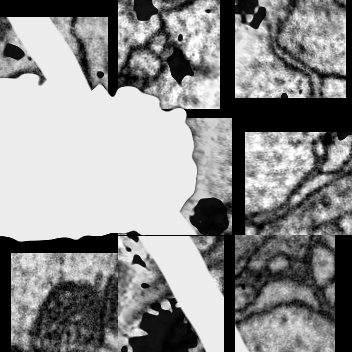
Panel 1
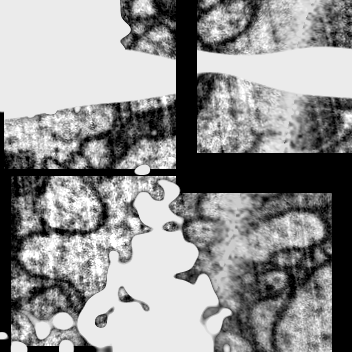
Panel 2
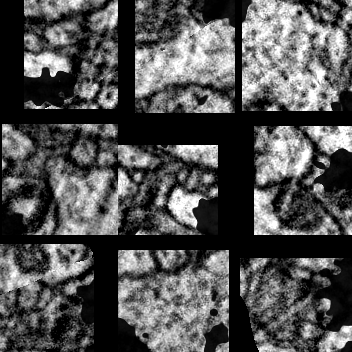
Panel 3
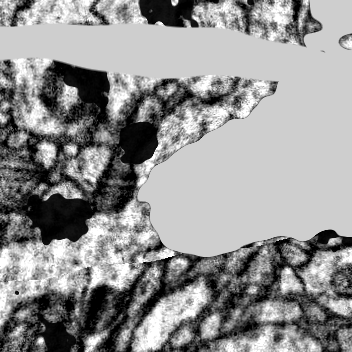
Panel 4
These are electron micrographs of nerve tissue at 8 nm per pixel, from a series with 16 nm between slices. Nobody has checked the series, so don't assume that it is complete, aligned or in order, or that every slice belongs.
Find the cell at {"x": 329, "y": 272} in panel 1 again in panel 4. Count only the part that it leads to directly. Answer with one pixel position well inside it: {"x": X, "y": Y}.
{"x": 291, "y": 289}

